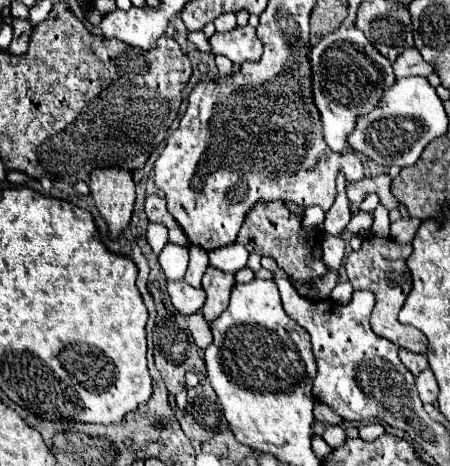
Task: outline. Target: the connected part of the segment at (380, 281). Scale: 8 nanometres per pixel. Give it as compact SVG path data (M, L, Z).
M366 237L362 241L360 251L352 251L346 257L346 273L348 281L352 283L354 289L368 289L376 295L376 305L370 315L370 325L372 331L384 339L390 339L392 343L410 349L414 353L426 353L426 337L412 325L402 325L398 321L398 311L402 309L406 301L406 293L412 289L412 279L408 275L406 267L406 257L412 253L410 245L398 245L392 237Z

